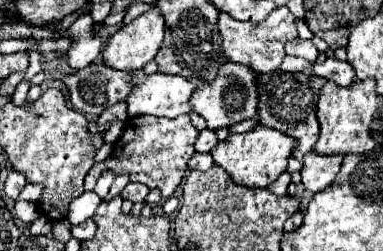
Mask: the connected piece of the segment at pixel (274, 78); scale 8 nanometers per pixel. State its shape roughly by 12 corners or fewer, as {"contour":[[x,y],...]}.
{"contour":[[257,74],[263,126],[297,140],[301,160],[319,138],[325,78]]}

